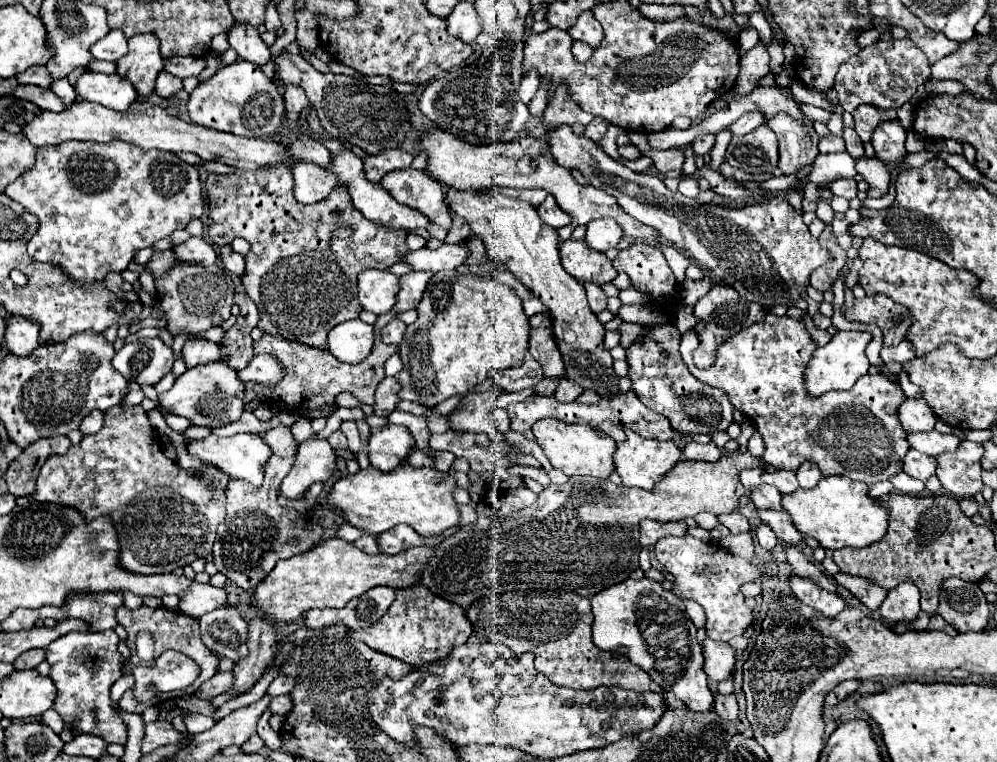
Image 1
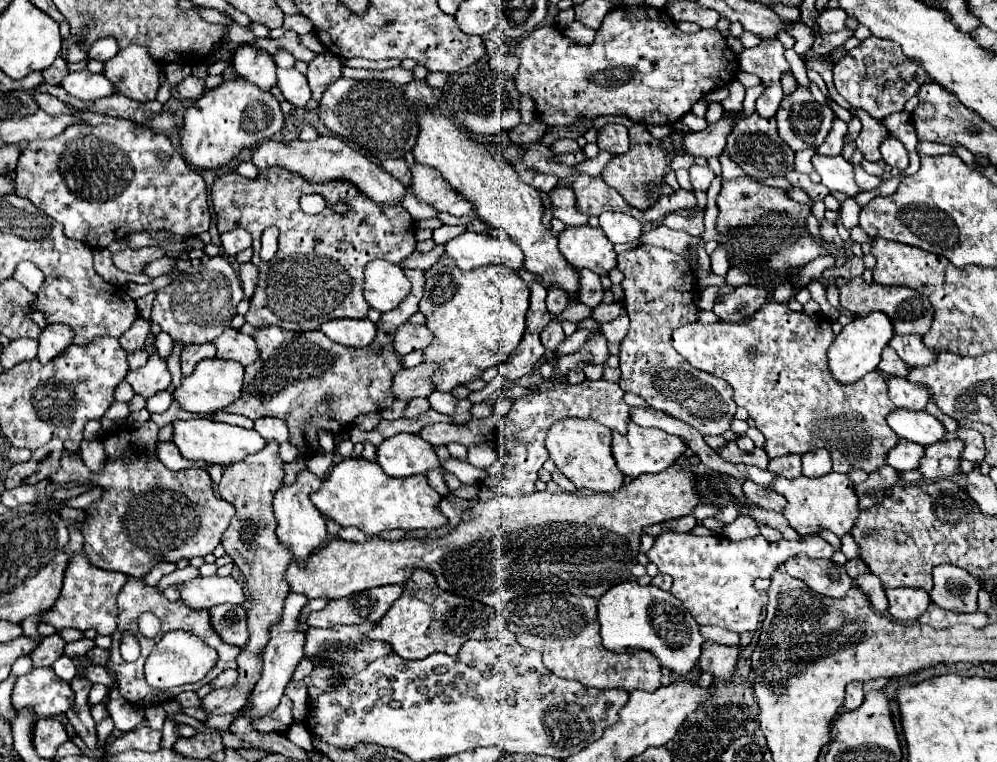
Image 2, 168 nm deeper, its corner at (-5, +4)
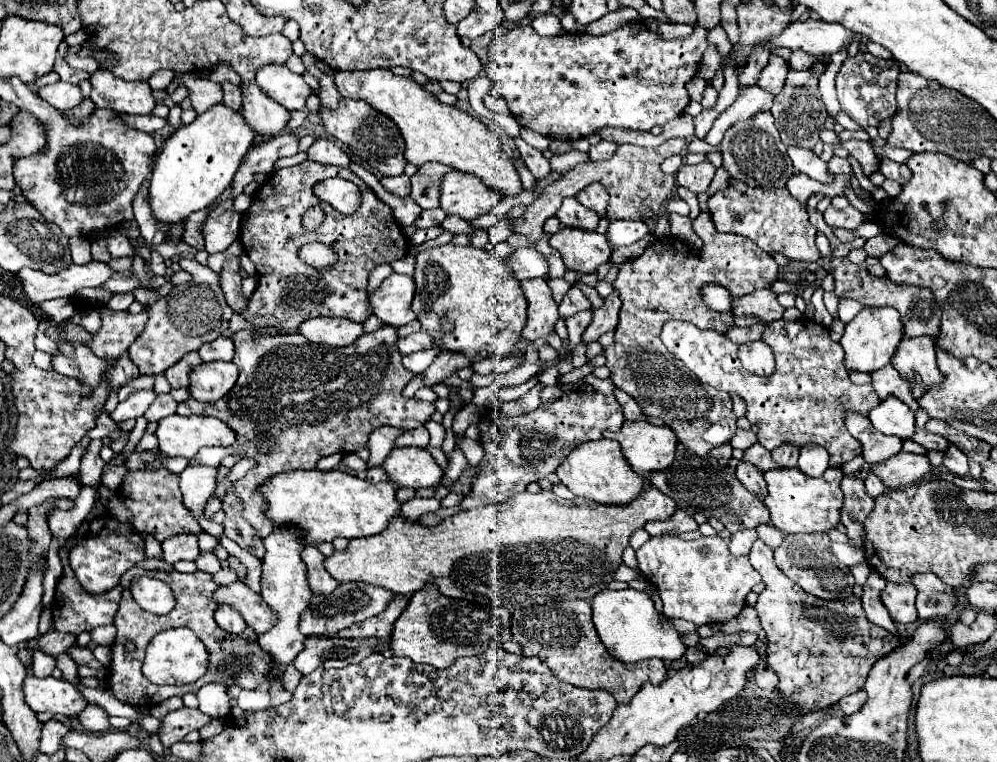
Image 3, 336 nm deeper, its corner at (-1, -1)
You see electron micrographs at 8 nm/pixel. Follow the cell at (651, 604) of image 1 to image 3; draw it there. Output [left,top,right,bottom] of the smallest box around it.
[591,589,687,663]

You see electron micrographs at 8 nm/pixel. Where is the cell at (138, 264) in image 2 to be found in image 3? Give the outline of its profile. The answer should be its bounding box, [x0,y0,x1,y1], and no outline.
[15,261,117,303]

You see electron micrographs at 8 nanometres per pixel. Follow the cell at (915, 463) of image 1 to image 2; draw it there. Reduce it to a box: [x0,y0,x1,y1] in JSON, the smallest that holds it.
[887,438,923,472]

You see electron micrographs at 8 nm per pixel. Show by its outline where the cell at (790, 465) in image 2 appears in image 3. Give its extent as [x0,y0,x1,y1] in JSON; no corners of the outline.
[771,445,799,467]

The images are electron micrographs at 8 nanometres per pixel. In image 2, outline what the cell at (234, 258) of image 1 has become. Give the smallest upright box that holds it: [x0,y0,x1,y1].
[221,228,251,256]

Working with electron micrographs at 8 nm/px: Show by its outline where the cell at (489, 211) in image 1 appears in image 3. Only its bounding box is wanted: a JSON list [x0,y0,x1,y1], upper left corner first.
[335,69,523,197]

